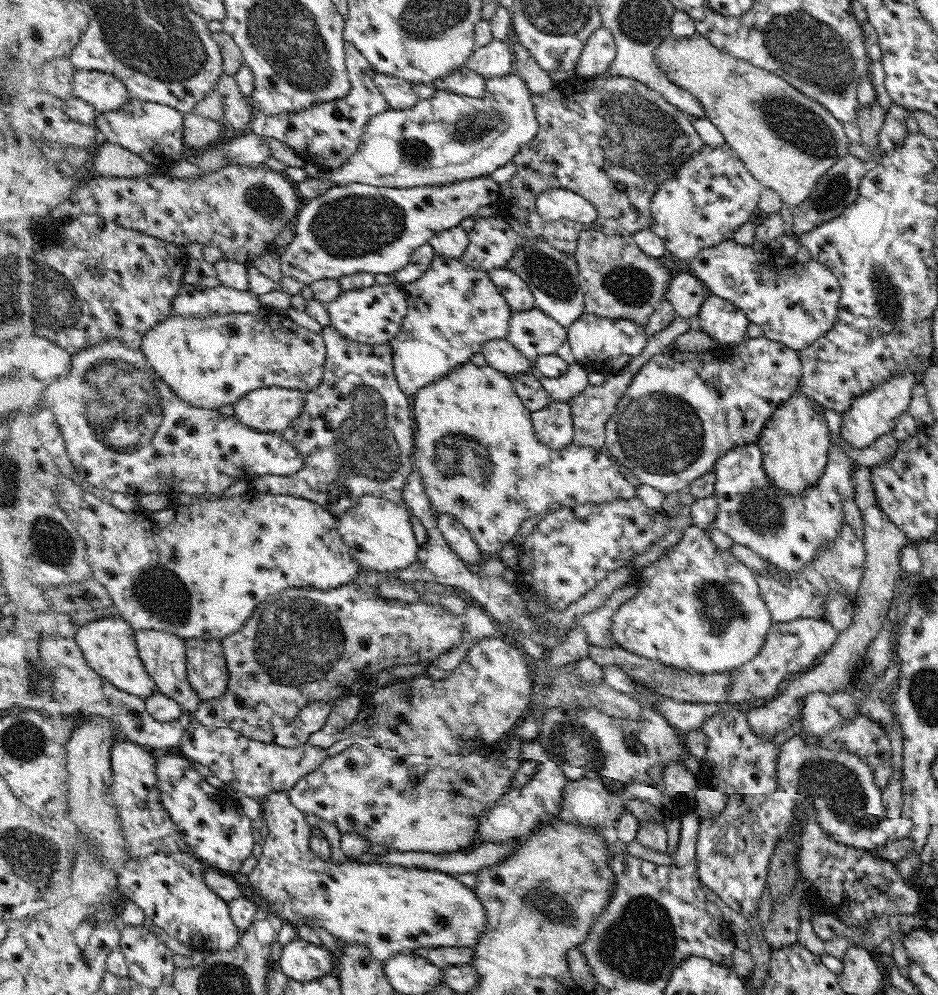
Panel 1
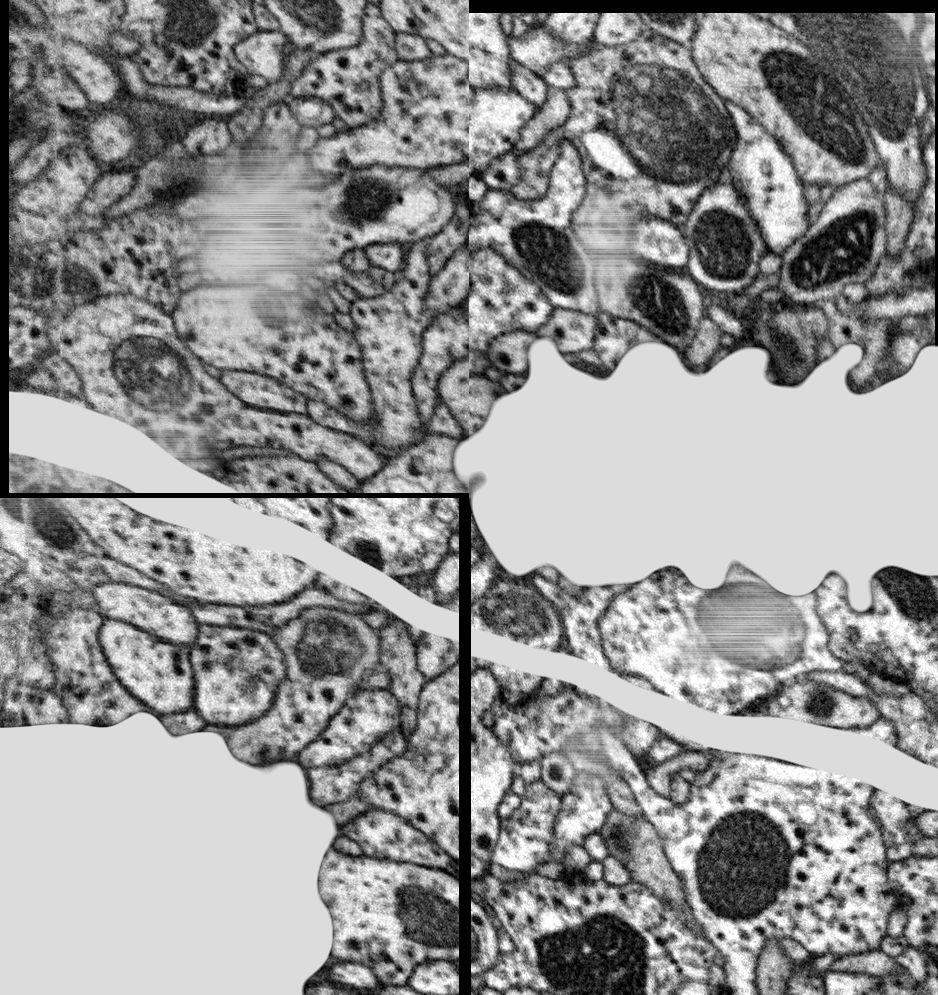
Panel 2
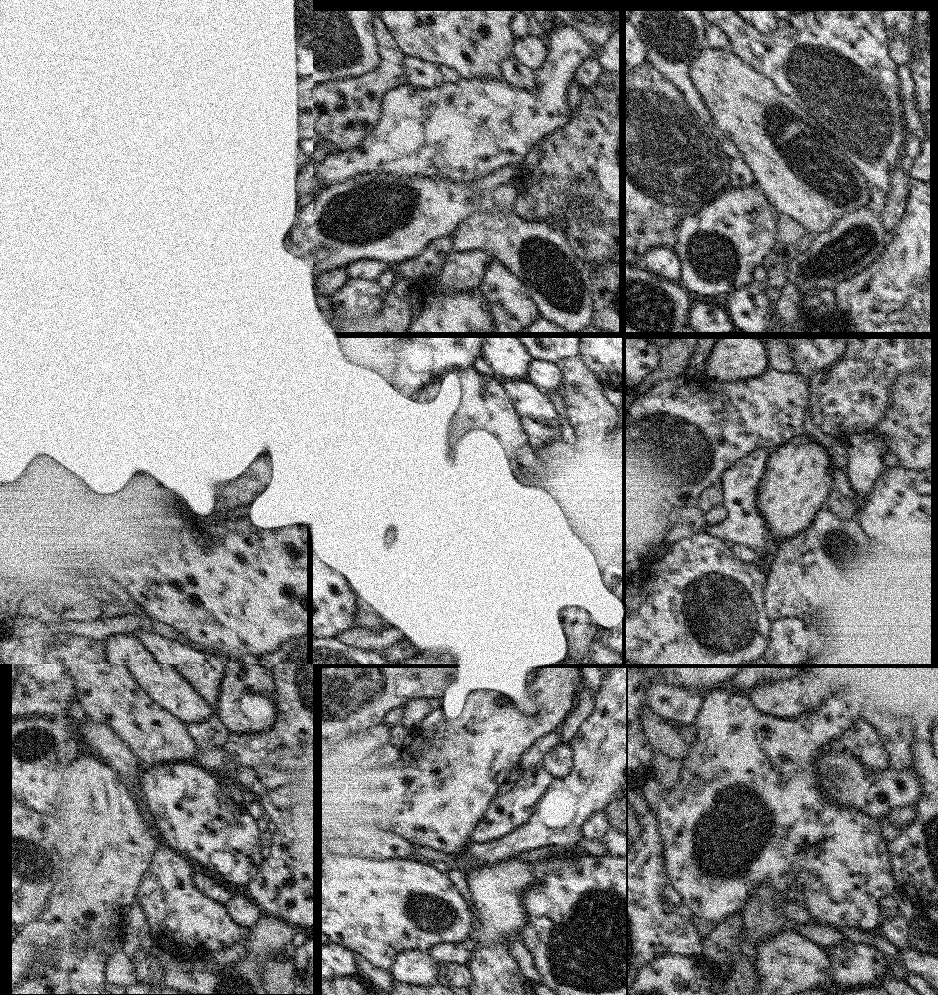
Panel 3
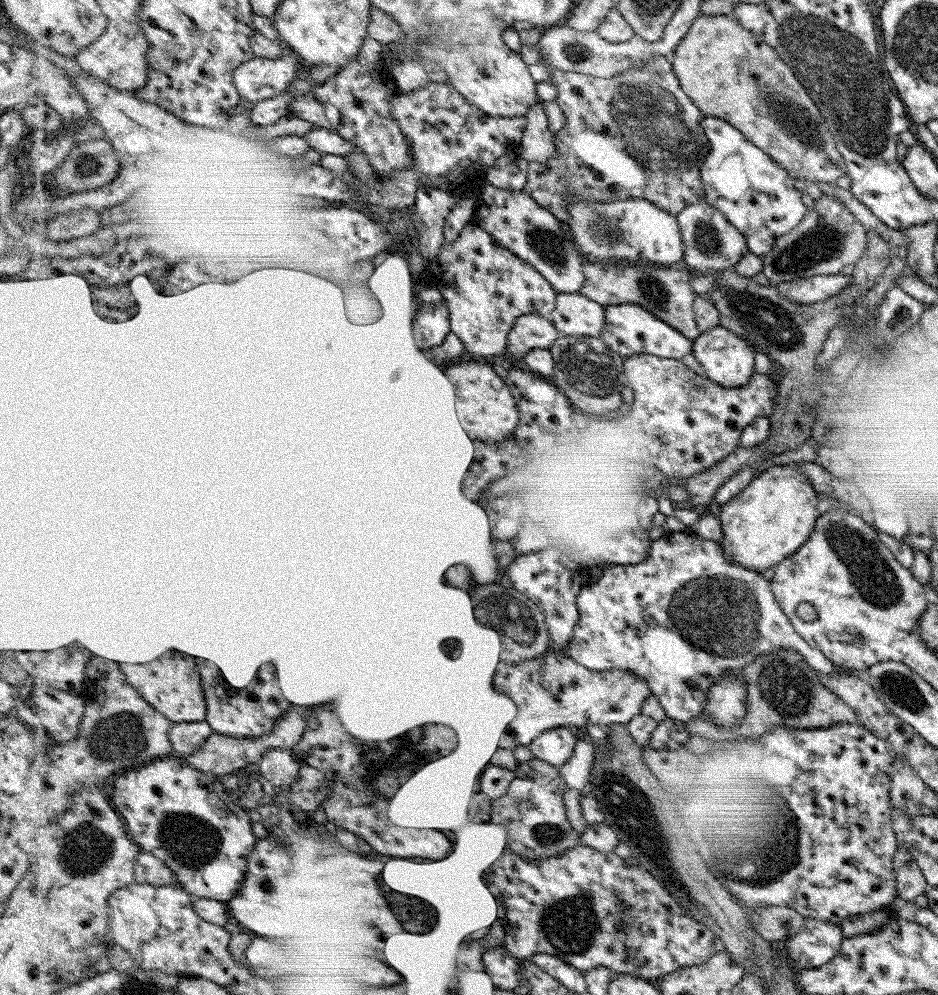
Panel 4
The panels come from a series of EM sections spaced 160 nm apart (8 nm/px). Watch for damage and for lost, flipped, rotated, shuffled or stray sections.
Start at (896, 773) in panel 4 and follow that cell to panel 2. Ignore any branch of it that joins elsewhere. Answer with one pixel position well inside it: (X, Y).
(892, 810)

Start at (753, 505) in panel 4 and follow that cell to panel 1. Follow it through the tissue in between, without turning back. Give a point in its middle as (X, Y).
(794, 450)

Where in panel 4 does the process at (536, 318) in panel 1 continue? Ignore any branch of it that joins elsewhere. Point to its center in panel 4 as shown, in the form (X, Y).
(575, 315)

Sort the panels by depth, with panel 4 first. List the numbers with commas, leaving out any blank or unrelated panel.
4, 2, 3, 1

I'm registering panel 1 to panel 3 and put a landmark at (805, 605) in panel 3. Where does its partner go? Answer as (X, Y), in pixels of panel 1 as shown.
(812, 602)

